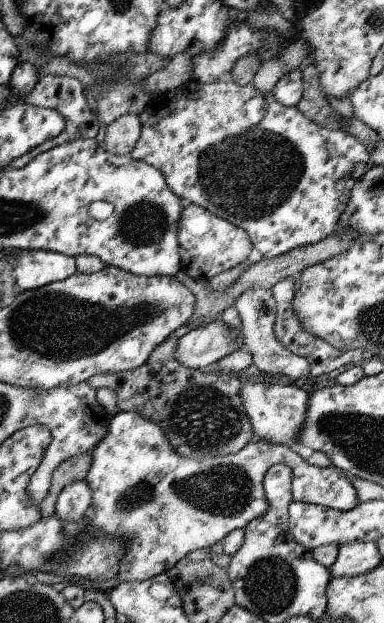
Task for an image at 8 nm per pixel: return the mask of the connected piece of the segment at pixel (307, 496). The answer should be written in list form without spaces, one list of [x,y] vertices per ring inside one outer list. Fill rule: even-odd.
[[[118,412],[109,420],[107,436],[101,444],[90,453],[93,458],[91,468],[84,480],[87,480],[93,502],[88,513],[85,534],[107,534],[117,536],[127,542],[125,556],[121,560],[117,579],[122,581],[150,580],[153,576],[167,573],[181,558],[200,549],[209,549],[213,544],[222,542],[223,538],[236,529],[243,529],[251,520],[259,518],[266,512],[264,477],[269,468],[275,464],[287,464],[293,474],[292,500],[307,504],[317,504],[346,512],[360,504],[357,490],[349,482],[348,474],[339,468],[320,468],[303,460],[287,444],[271,444],[267,440],[254,439],[239,452],[226,456],[207,456],[206,458],[189,458],[181,456],[169,444],[169,438],[161,428],[135,412]]]

